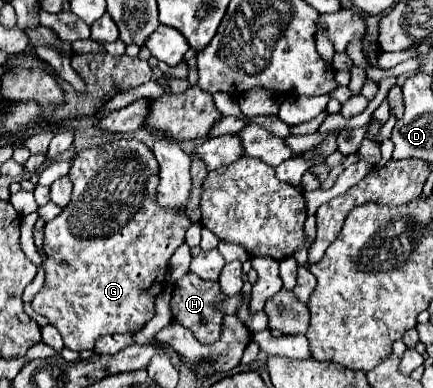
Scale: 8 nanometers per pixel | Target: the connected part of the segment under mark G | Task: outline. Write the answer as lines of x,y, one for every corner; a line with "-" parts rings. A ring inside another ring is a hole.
119,139
101,147
91,147
73,157
69,179
73,183
71,205
61,211
43,231
43,251
47,255
45,285
33,299
35,313
55,325
73,351
93,349
95,341
113,333
137,333
155,313
155,297
165,285
167,265
179,245
185,243
185,233
191,221
185,211
163,209
157,203
159,165
151,149
137,139
-
67,261
69,267
61,267

